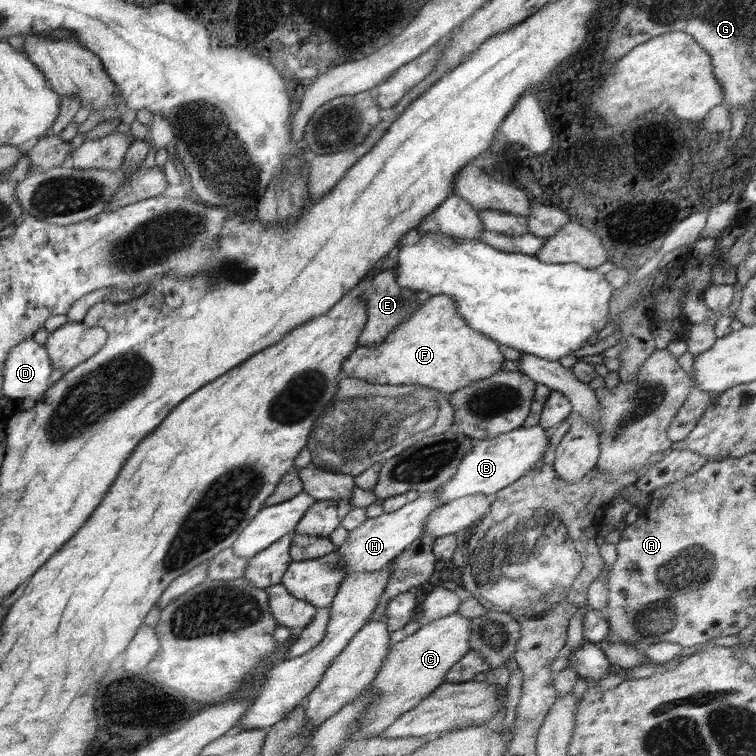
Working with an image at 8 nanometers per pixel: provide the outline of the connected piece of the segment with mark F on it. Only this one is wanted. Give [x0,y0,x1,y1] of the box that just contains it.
[343,295,504,394]

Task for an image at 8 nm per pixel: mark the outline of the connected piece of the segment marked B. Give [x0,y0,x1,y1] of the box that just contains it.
[434,424,550,504]

